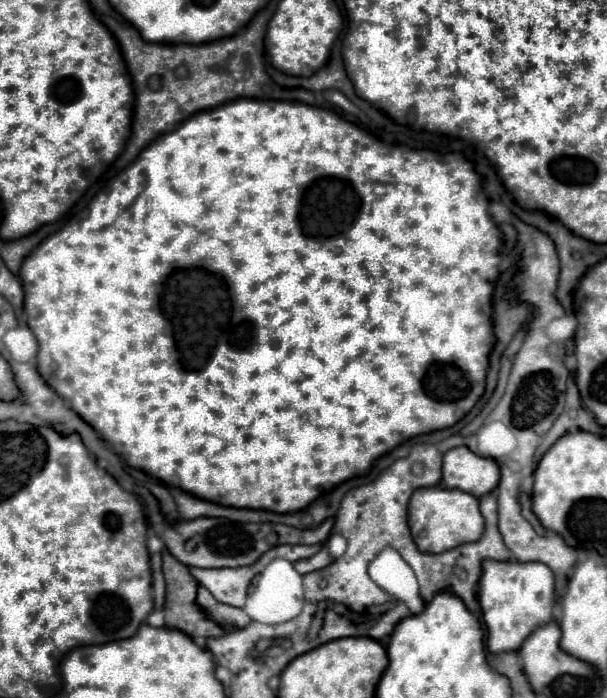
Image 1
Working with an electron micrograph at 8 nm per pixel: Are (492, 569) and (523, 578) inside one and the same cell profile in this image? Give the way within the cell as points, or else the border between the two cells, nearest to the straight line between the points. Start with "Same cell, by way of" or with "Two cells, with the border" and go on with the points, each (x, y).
Same cell, by way of (521, 570)

